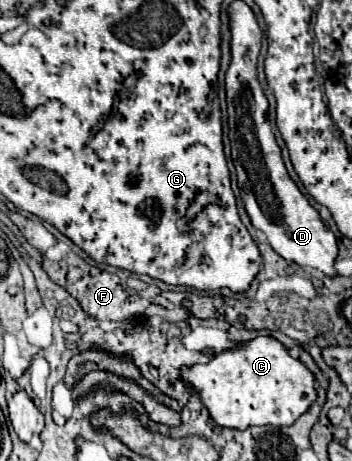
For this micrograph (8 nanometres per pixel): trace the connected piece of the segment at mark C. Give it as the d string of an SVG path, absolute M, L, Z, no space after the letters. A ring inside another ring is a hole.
M257 336L245 344L239 344L237 348L213 354L213 358L207 364L183 366L181 380L199 394L201 402L209 410L211 420L217 426L235 430L245 430L249 426L263 426L263 424L291 426L303 412L307 412L307 408L317 398L313 374L297 358L291 358L285 346L271 336Z

